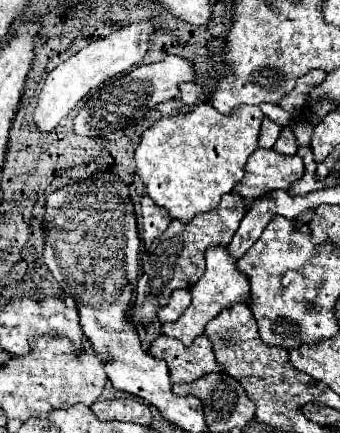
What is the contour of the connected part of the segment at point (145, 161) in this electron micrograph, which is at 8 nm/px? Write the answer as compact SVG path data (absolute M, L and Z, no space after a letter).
M199 103L185 115L159 119L143 131L135 151L137 173L147 195L167 209L171 219L183 223L201 211L215 209L221 197L241 181L247 157L257 149L261 119L263 113L257 105L239 105L233 113L223 115L209 103Z

